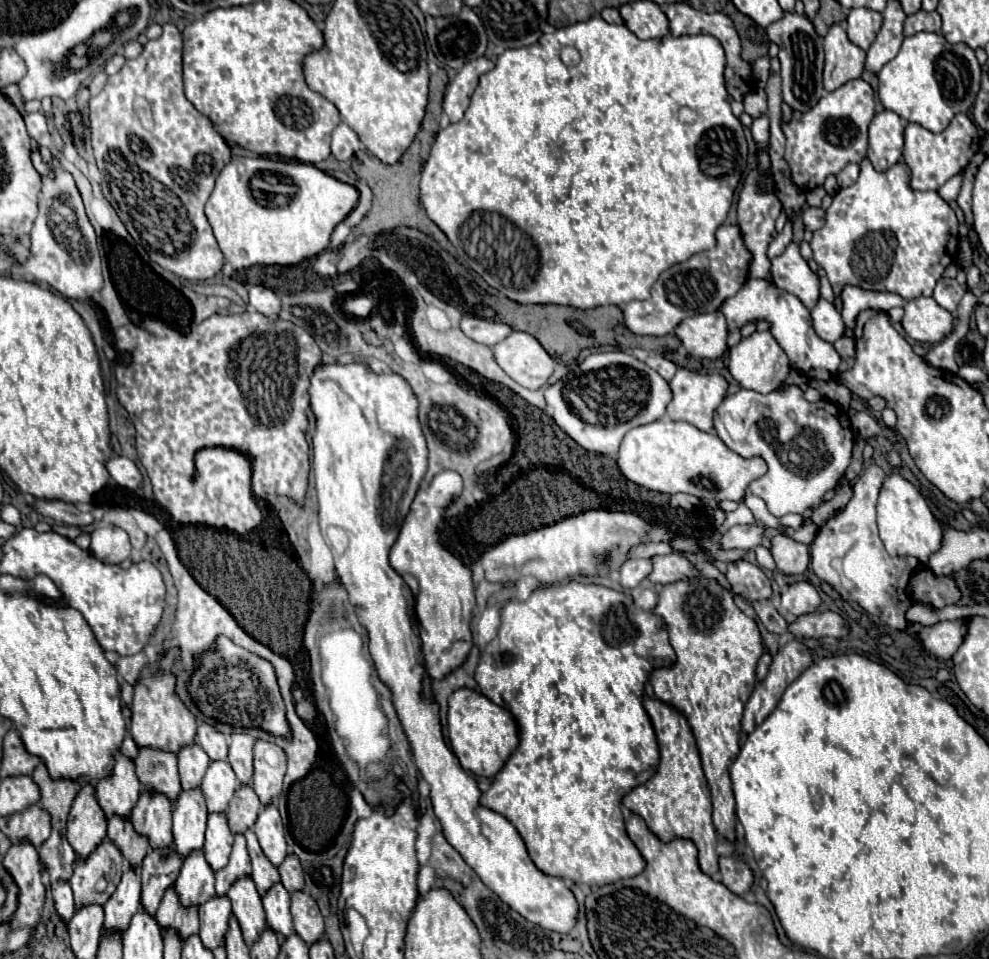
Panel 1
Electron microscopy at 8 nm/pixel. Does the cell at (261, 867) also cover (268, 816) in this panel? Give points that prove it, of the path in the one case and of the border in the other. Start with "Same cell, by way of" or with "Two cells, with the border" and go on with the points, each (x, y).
Two cells, with the border (252, 829), (255, 832), (255, 835), (257, 836), (259, 845), (261, 846), (263, 853), (267, 856), (267, 859), (276, 868), (278, 868)

